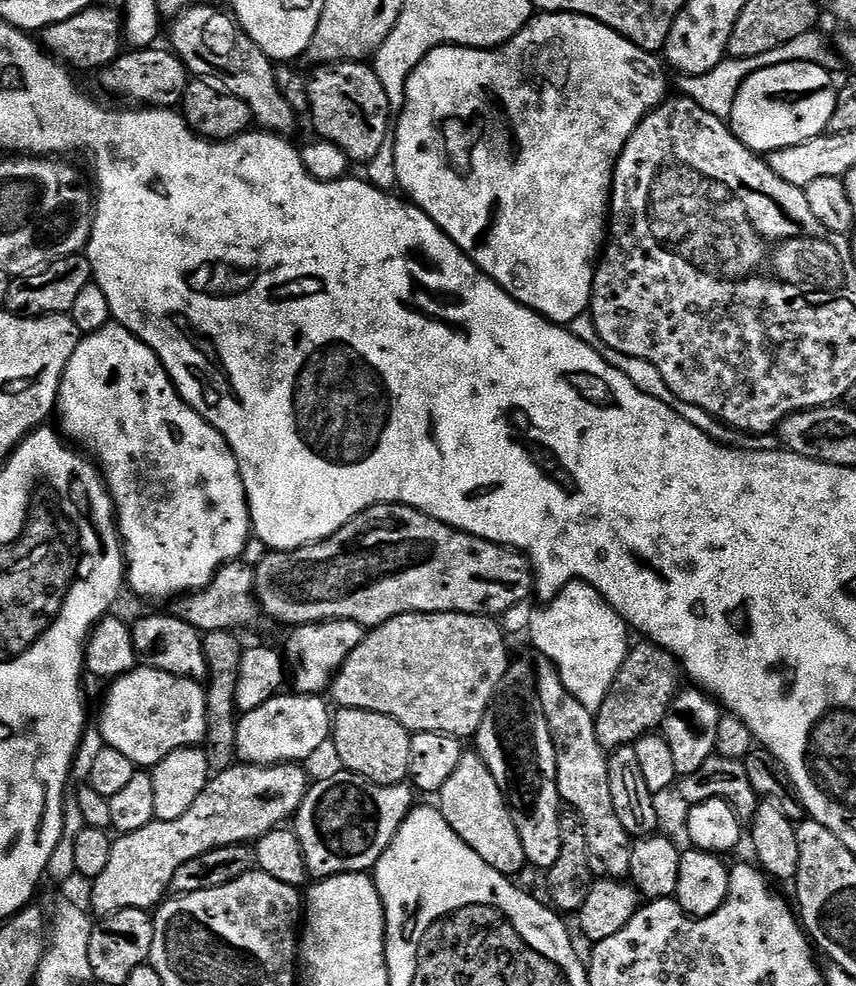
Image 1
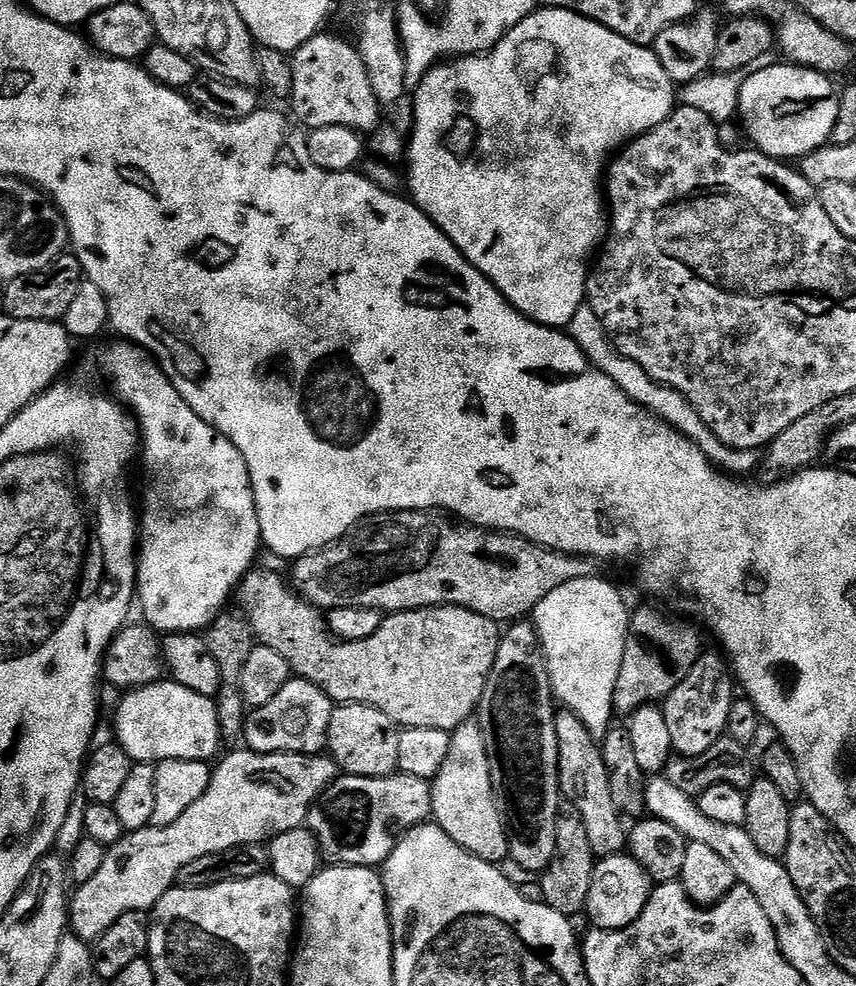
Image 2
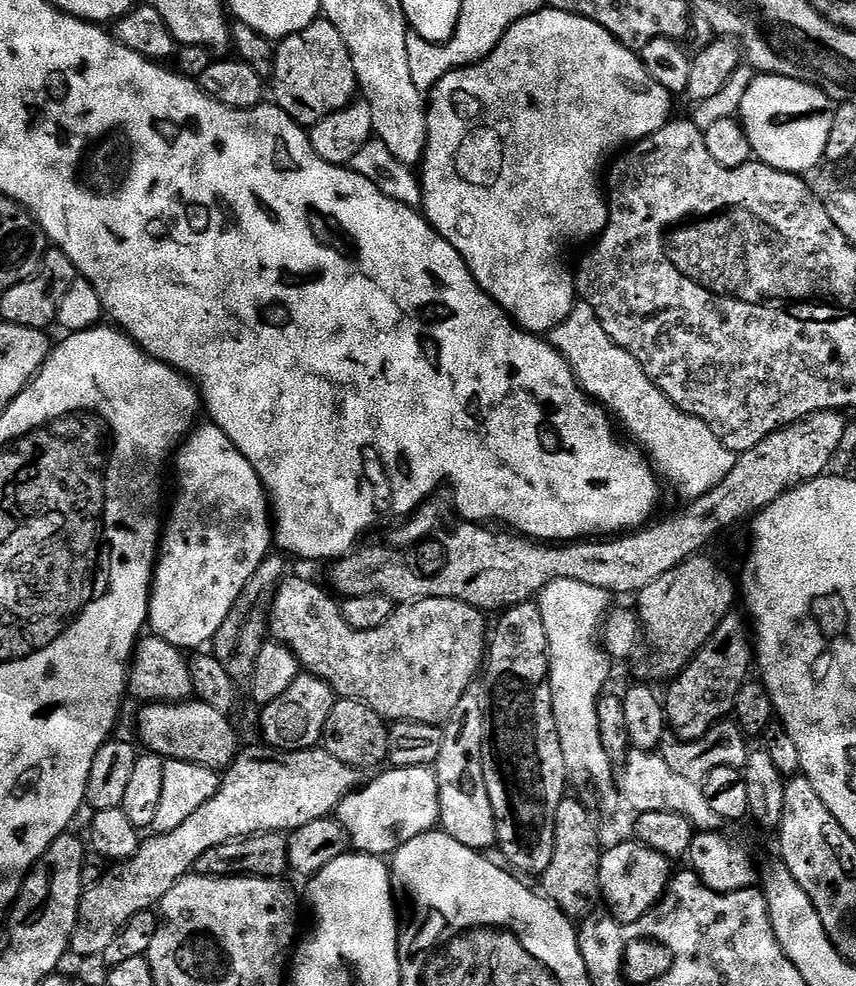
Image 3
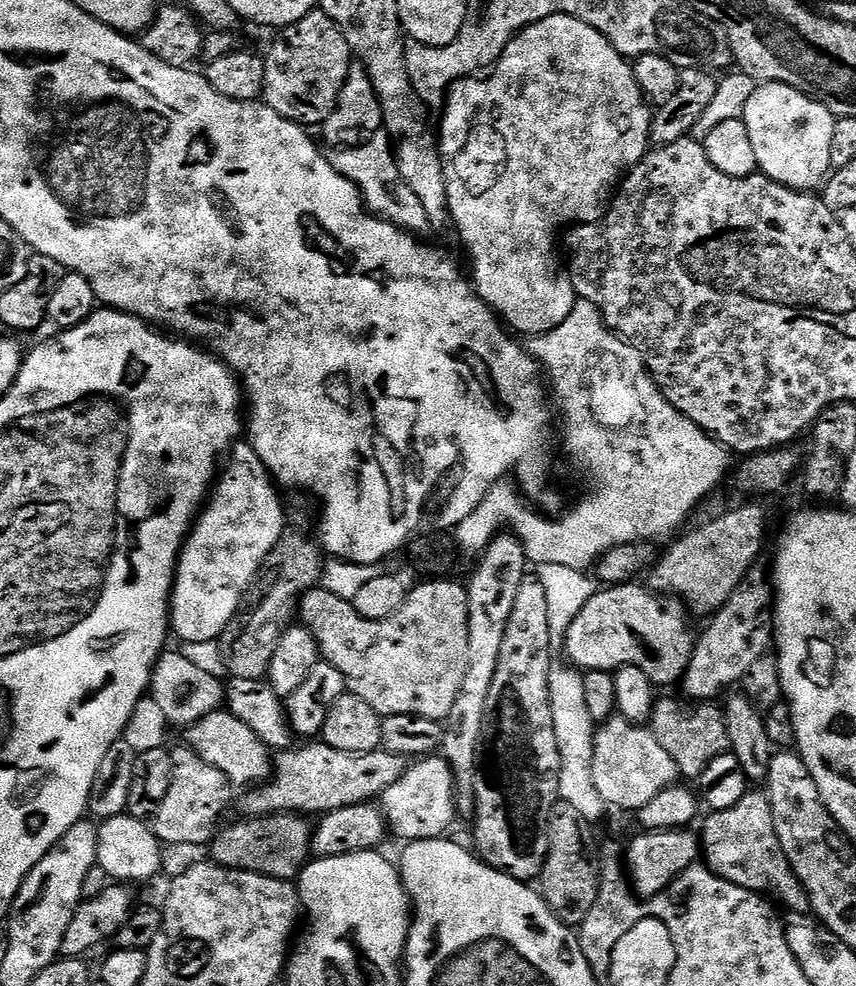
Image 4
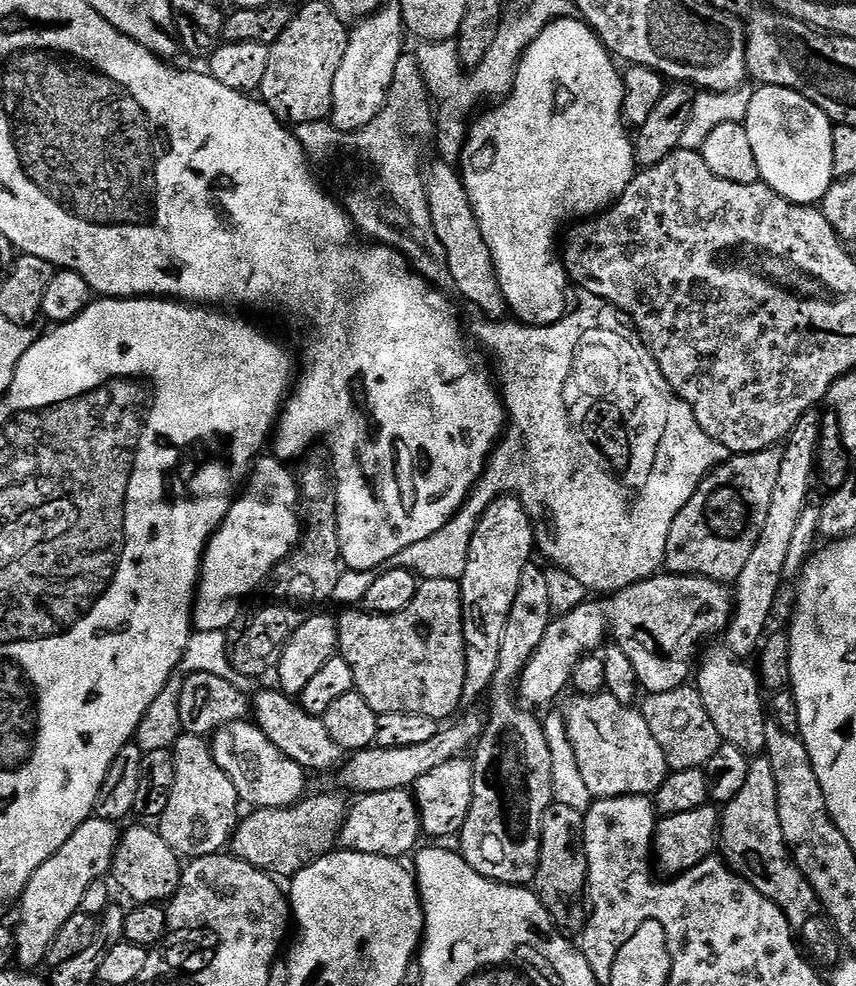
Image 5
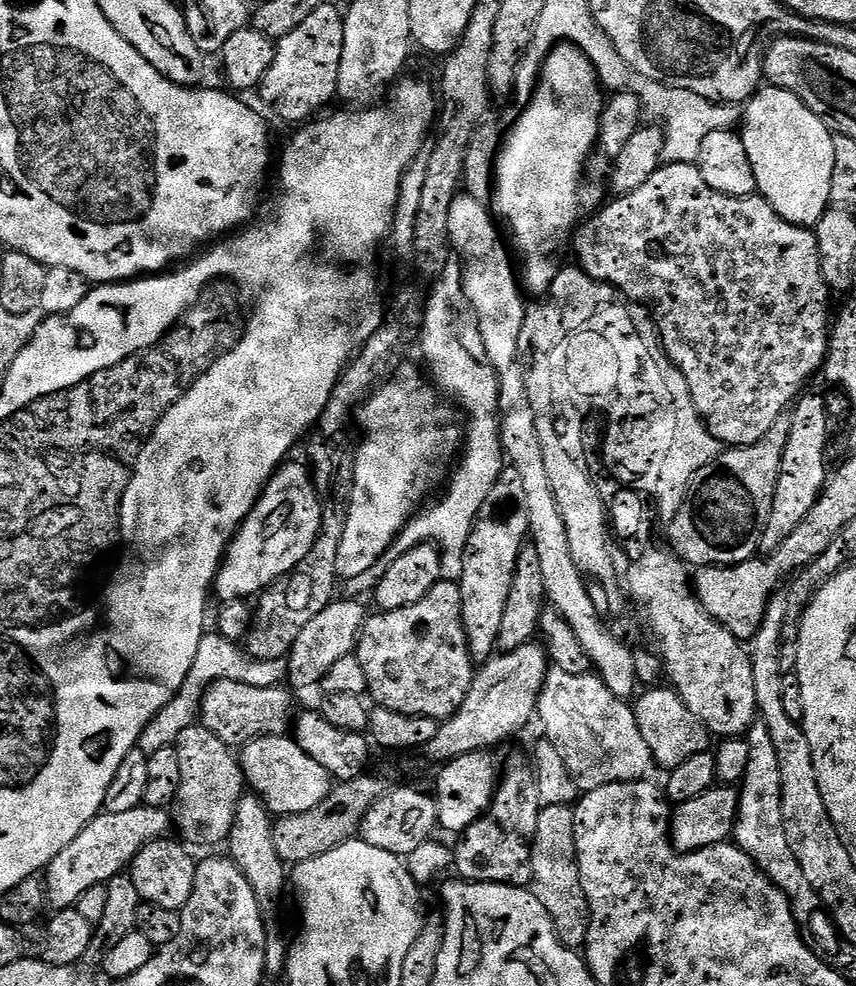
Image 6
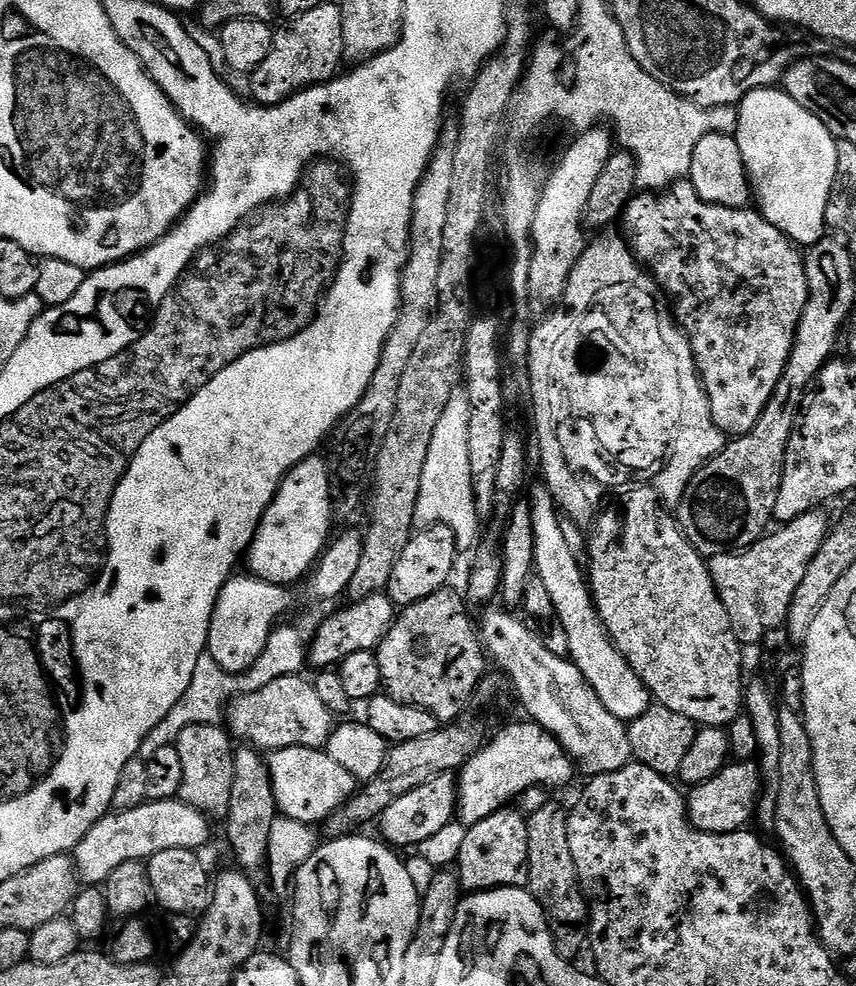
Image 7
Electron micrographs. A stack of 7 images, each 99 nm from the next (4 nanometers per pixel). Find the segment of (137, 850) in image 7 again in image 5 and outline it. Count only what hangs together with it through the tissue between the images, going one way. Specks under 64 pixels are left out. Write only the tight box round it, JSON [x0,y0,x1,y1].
[14,818,118,970]

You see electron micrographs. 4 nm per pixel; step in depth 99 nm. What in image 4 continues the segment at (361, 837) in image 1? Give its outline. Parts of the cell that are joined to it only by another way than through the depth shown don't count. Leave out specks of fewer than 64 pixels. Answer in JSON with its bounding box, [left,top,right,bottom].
[379,754,458,842]

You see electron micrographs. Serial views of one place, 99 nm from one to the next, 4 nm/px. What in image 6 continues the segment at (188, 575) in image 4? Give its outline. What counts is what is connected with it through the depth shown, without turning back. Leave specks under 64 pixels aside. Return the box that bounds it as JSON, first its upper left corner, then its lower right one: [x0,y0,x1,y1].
[214,463,325,602]

